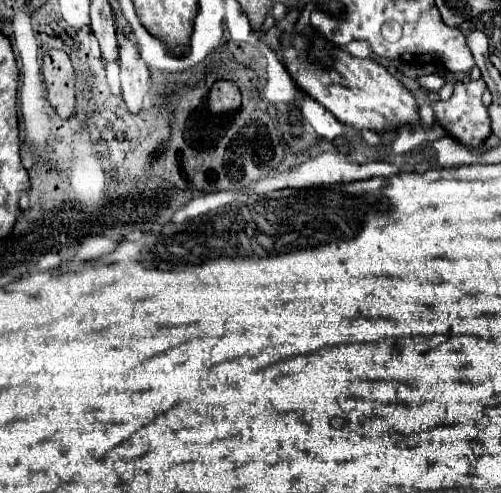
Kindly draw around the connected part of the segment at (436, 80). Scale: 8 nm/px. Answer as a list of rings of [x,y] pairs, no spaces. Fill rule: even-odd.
[[[423,75],[417,79],[417,83],[427,91],[439,91],[445,85],[445,79],[439,75]]]

